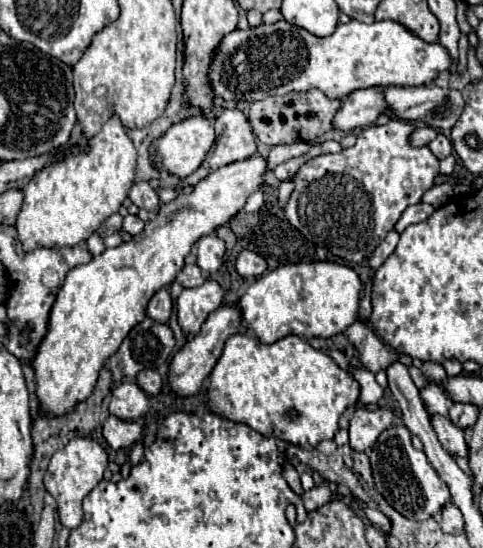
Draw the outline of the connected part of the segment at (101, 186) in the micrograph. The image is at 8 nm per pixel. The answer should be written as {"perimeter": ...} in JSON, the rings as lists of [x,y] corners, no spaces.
{"perimeter":[[[110,118],[102,132],[96,134],[90,140],[82,140],[90,146],[88,154],[68,154],[58,164],[48,166],[34,174],[30,184],[24,188],[24,202],[16,220],[16,232],[18,240],[22,244],[24,252],[32,252],[36,248],[72,248],[80,242],[88,240],[92,232],[100,228],[100,224],[116,214],[122,206],[122,202],[128,196],[128,190],[134,182],[134,168],[136,168],[136,150],[132,146],[132,140],[126,134],[126,128],[118,122],[118,118]]]}

